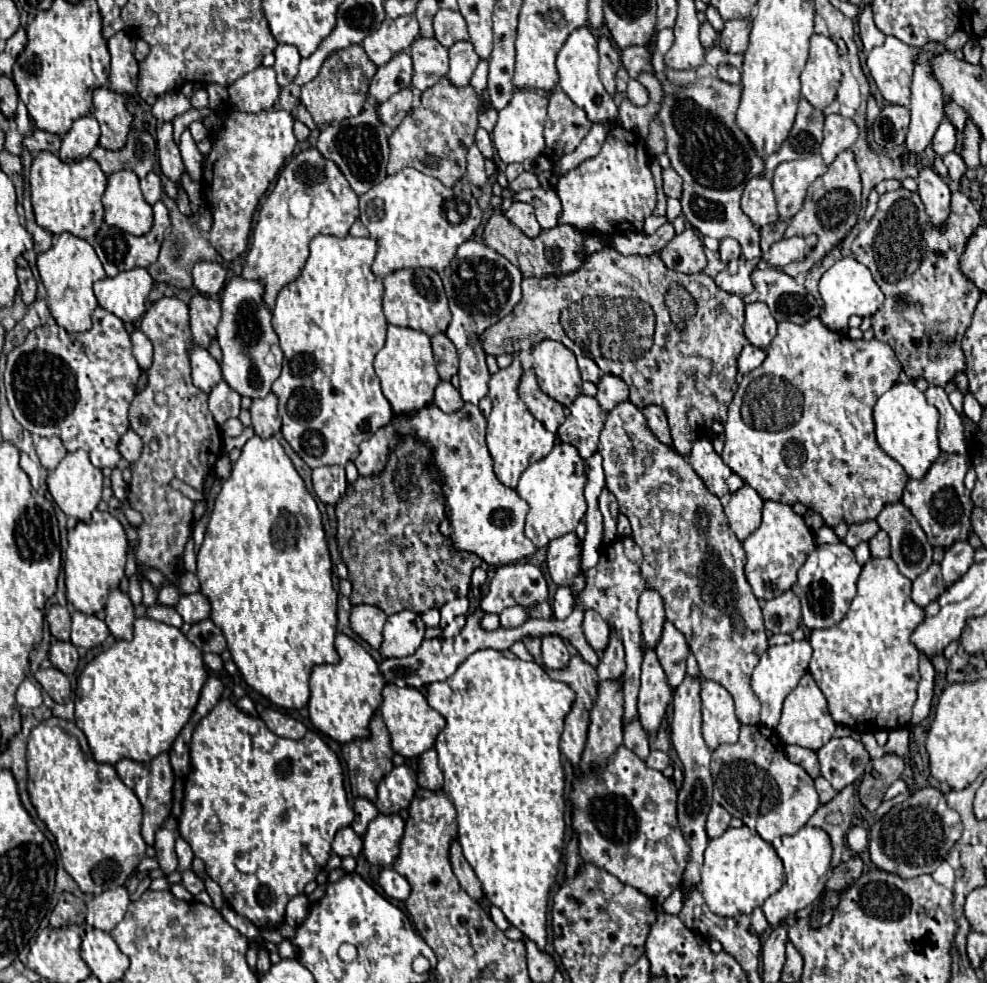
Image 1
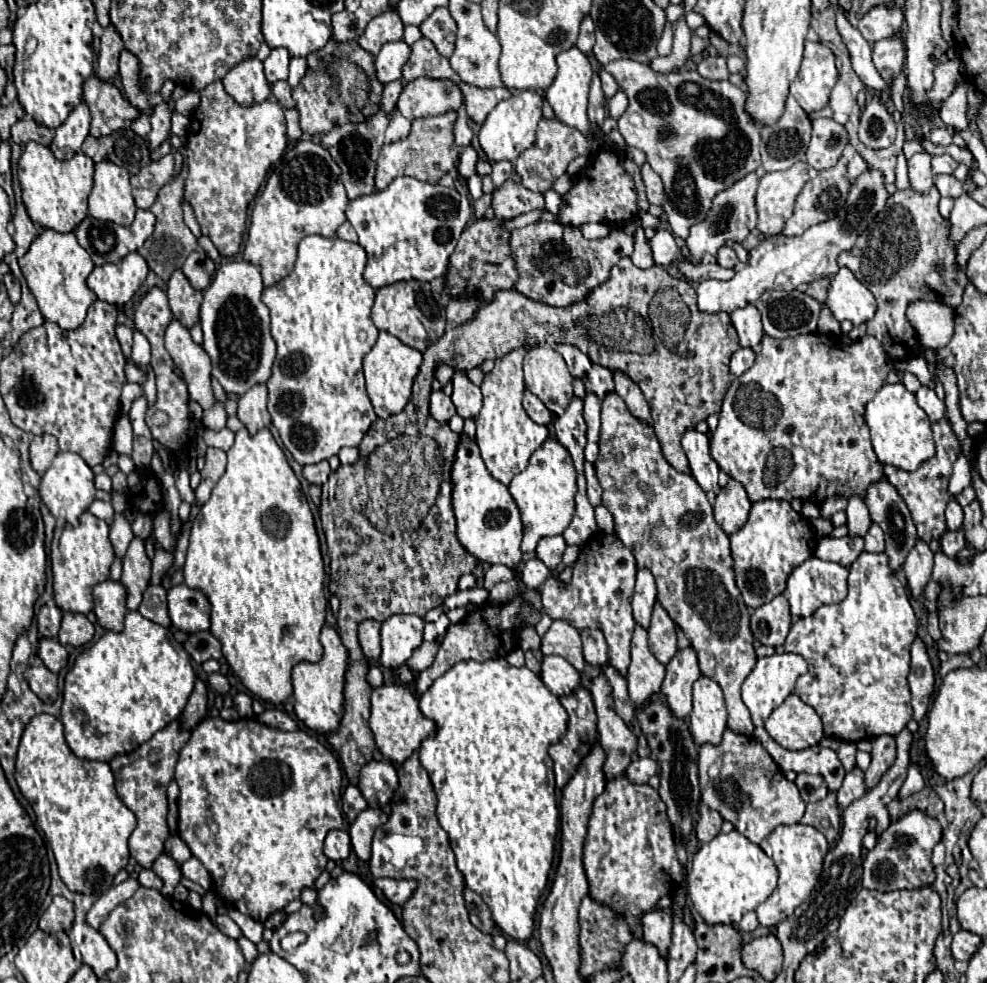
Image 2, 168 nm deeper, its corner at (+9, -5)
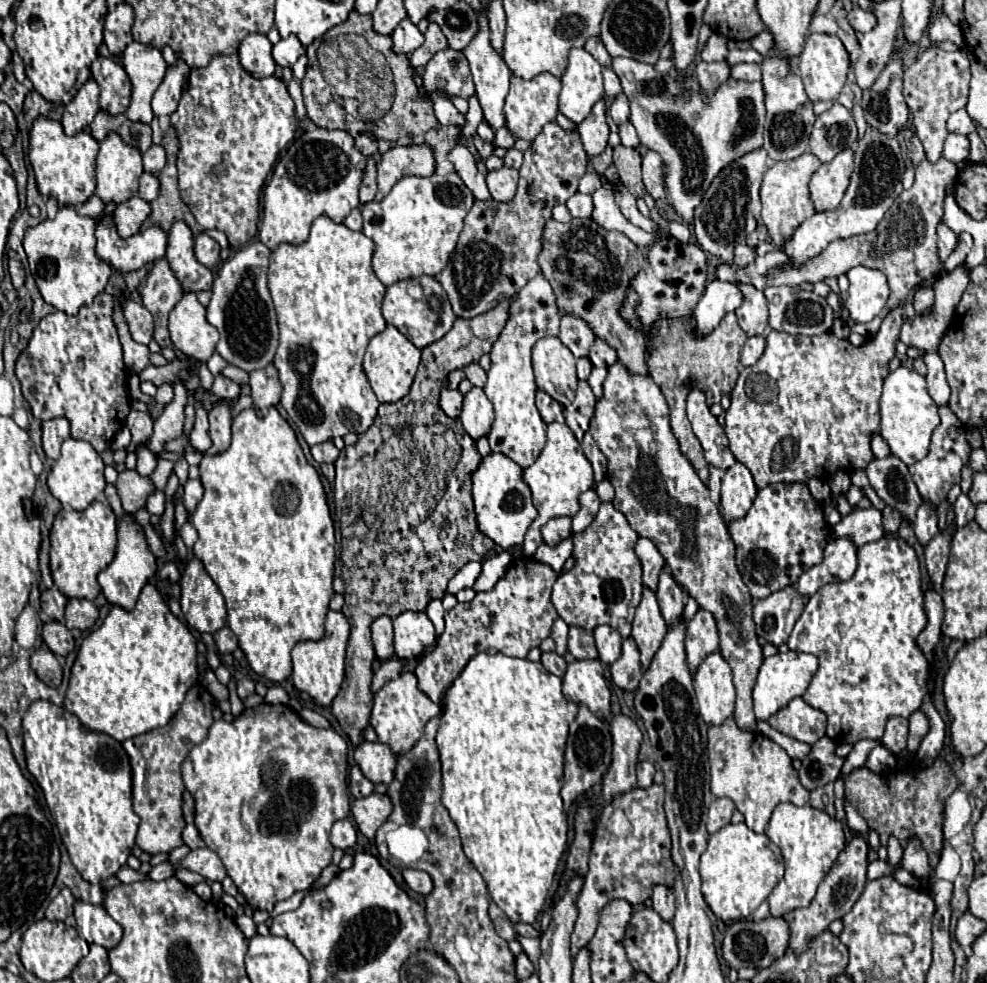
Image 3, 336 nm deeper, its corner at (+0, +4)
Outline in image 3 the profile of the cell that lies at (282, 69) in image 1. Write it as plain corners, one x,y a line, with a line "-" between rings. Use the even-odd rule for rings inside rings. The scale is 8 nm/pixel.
294,35
280,39
272,49
272,57
280,67
292,67
300,55
304,55
304,45

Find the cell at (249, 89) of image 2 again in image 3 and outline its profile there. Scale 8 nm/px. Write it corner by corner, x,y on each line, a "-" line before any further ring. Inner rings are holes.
248,33
248,37
238,47
240,63
254,77
274,75
276,61
272,59
272,43
264,33

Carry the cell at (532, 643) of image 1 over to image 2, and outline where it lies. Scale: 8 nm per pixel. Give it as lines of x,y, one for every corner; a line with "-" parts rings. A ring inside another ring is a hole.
527,650
527,652
525,652
525,666
527,666
531,672
539,674
539,668
541,668
541,658
543,658
541,650

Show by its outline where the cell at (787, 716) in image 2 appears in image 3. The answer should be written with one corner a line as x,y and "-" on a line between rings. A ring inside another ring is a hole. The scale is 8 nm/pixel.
802,697
790,701
784,709
772,715
768,723
772,729
808,745
814,745
814,741
826,735
826,715
804,703

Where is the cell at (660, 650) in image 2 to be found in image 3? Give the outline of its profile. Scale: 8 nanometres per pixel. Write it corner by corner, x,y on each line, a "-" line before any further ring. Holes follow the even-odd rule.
662,569
660,577
658,577
656,597
658,597
658,605
660,605
664,619
668,621
668,625
674,625
684,611
684,591
674,581
674,577
668,569

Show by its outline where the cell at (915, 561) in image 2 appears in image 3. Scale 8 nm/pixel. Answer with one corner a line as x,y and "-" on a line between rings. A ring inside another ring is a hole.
922,501
918,511
916,511
916,521
914,521
914,531
916,537
922,545
926,545
934,533
938,533
938,515
936,515
936,505
930,505
928,501

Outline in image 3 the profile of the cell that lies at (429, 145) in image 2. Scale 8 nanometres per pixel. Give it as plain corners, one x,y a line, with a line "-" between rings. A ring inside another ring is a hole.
412,145
412,147
392,147
388,149
378,163
378,193
376,201
382,201
386,193
402,179
402,177
430,177
434,173
434,157
428,145

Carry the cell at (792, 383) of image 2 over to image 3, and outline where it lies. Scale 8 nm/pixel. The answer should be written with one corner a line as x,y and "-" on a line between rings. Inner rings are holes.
904,307
888,311
878,335
860,347
838,339
834,333
798,337
772,331
766,337
766,351
760,361
740,371
736,387
730,393
732,405
726,411
724,423
730,451
750,469
758,489
772,483
806,483
812,477
830,481
838,469
850,473
858,467
864,469
874,459
870,435
878,431
880,425
878,399
888,375
888,361
896,355
894,343
898,341
904,319

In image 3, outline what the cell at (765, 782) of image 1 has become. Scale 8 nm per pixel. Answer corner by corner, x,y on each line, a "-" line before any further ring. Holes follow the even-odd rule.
732,717
708,729
708,757
712,767
712,793
732,799
736,809
744,815
746,825
756,833
764,833
778,803
790,801
794,805
806,805
810,799
808,789
798,781
788,753
758,731
738,729

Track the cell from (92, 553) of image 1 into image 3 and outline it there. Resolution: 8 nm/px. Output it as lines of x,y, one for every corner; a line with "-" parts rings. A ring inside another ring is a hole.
94,501
84,511
62,509
50,531
50,571
52,579
66,597
94,601
100,593
96,575
114,559
116,553
116,515
108,503

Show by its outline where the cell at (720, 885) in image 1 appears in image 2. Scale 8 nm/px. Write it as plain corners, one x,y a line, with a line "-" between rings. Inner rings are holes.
737,830
729,834
717,834
711,842
701,844
697,854
693,856
691,868
687,872
687,890
693,900
695,910
707,924
739,924
743,914
755,910
773,890
777,888
777,868
773,866
773,860
753,842
749,842
743,834

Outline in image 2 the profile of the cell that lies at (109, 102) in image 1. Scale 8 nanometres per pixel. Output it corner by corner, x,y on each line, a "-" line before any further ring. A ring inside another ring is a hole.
91,76
83,84
83,100
93,116
91,136
95,138
131,128
133,118
139,114
135,106
129,106
129,102
125,102
115,84
101,82
97,76

